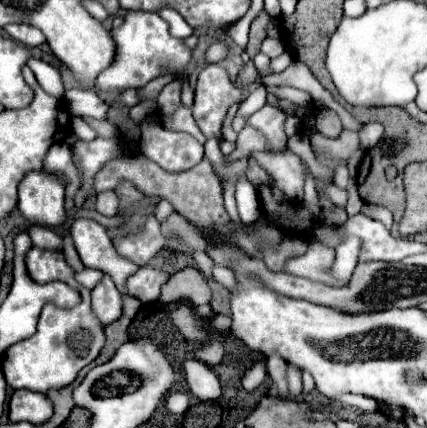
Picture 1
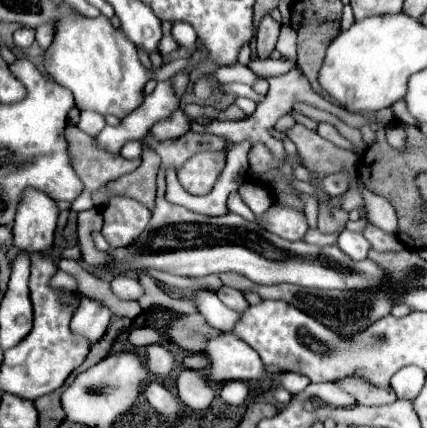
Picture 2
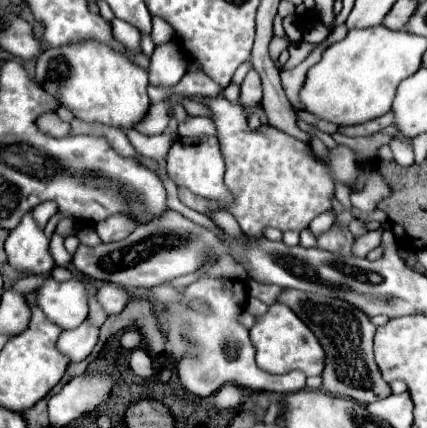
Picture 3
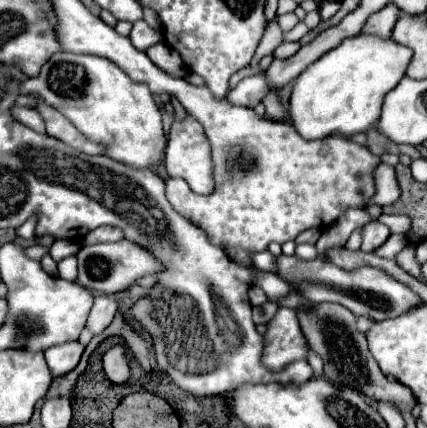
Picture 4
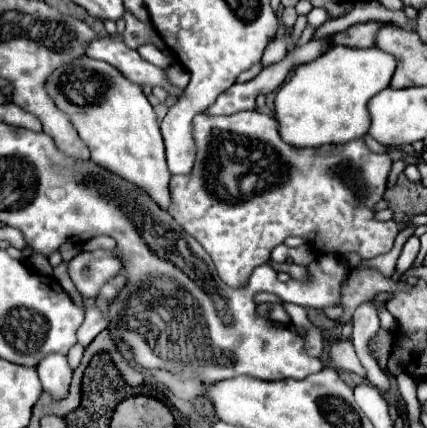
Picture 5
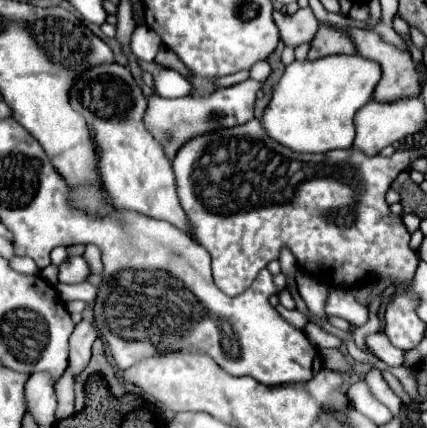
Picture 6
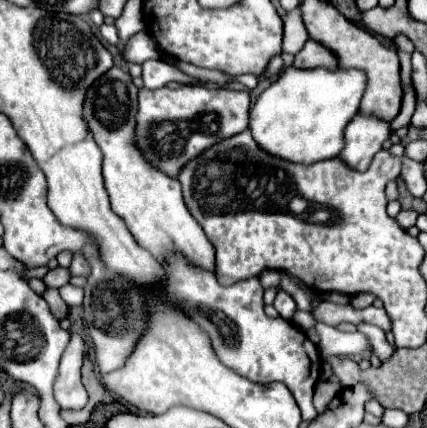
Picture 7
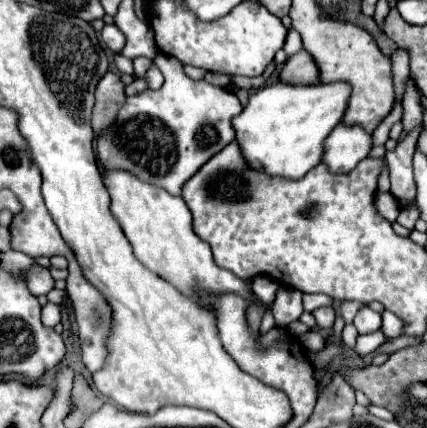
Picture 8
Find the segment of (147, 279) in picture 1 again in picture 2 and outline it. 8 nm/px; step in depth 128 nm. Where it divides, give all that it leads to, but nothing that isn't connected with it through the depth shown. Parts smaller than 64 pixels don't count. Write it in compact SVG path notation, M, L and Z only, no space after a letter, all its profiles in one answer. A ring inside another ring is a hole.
M116 276L110 288L120 300L138 300L142 296L142 286L134 276Z

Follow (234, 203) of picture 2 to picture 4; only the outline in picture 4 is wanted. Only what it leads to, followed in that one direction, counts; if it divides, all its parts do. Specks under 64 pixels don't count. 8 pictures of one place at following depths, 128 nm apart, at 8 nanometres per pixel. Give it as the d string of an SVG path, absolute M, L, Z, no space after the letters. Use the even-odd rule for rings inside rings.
M186 116L184 120L174 120L170 134L168 134L168 148L166 148L166 172L168 176L182 178L190 184L196 194L212 192L212 160L210 160L210 144L204 136L202 126L192 118Z

